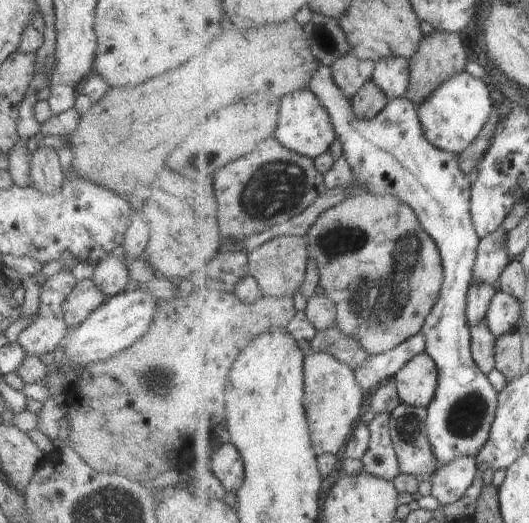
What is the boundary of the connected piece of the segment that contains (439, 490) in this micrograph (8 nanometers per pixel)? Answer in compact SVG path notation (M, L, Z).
M459 456L441 466L431 477L432 495L442 505L451 505L465 497L469 487L475 483L480 467L475 456Z

